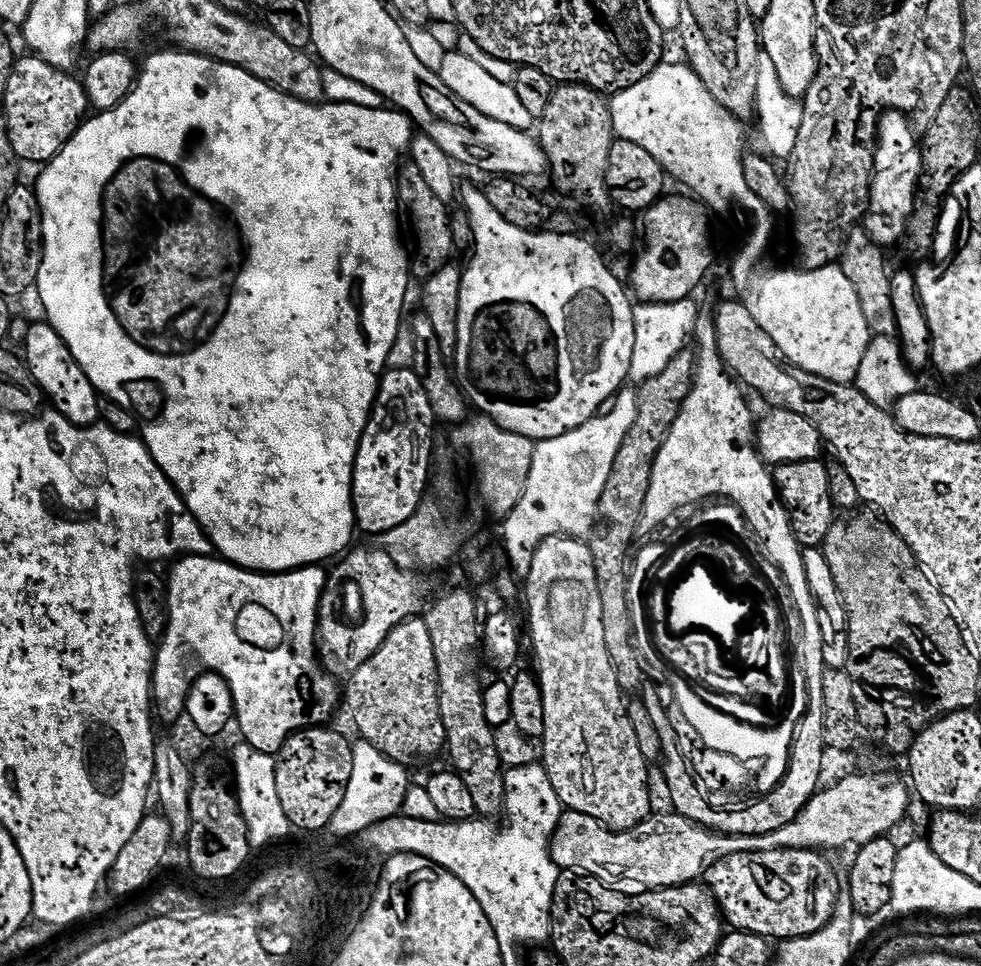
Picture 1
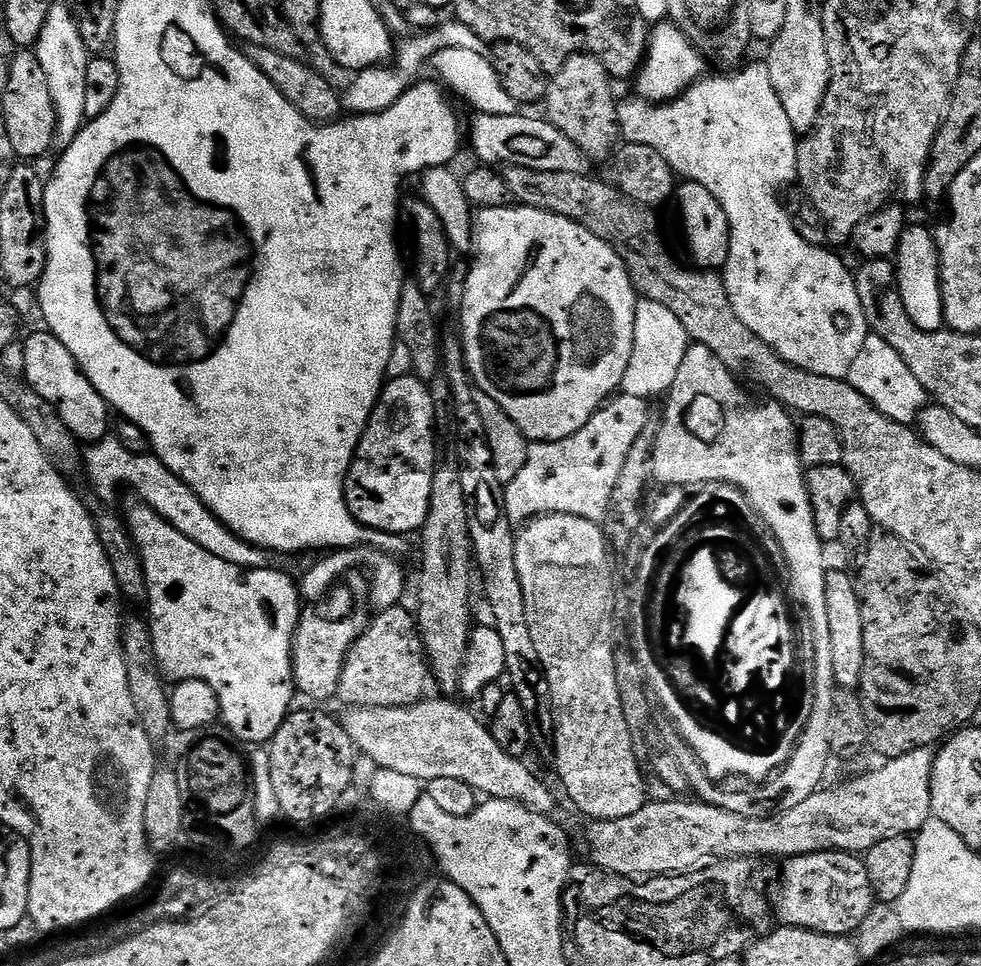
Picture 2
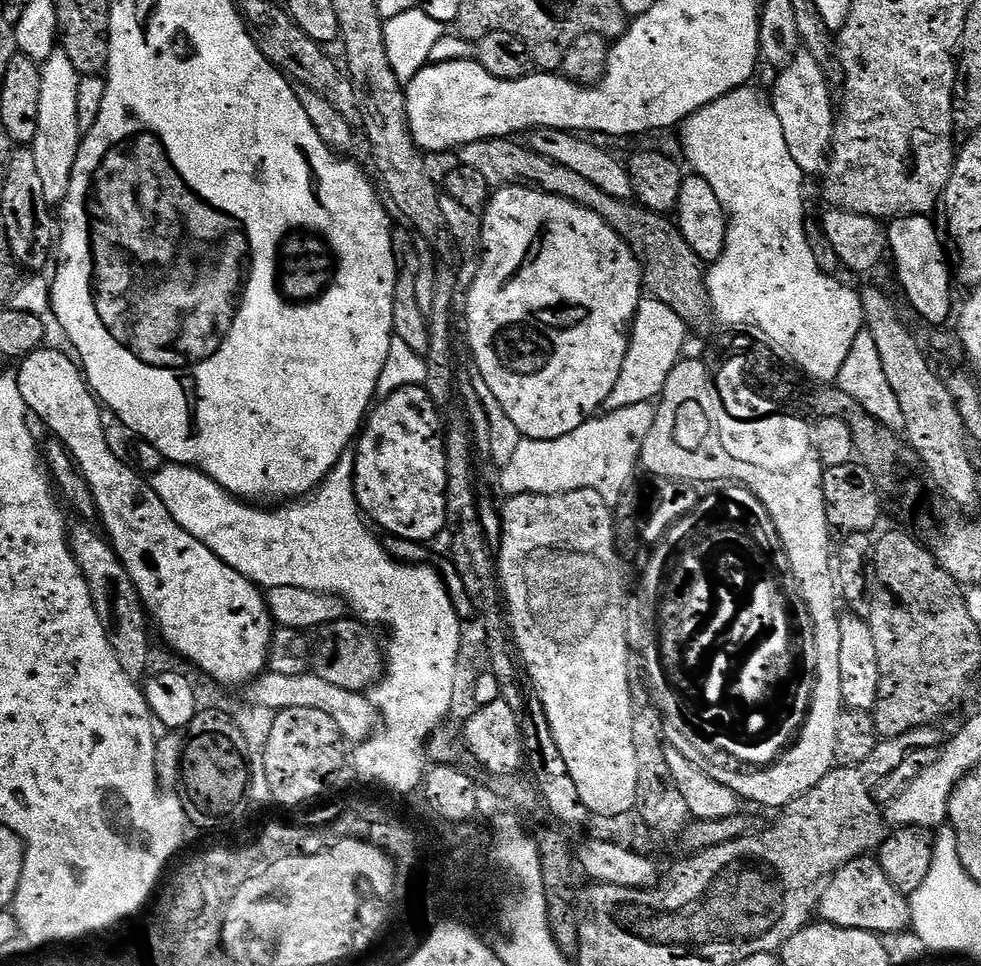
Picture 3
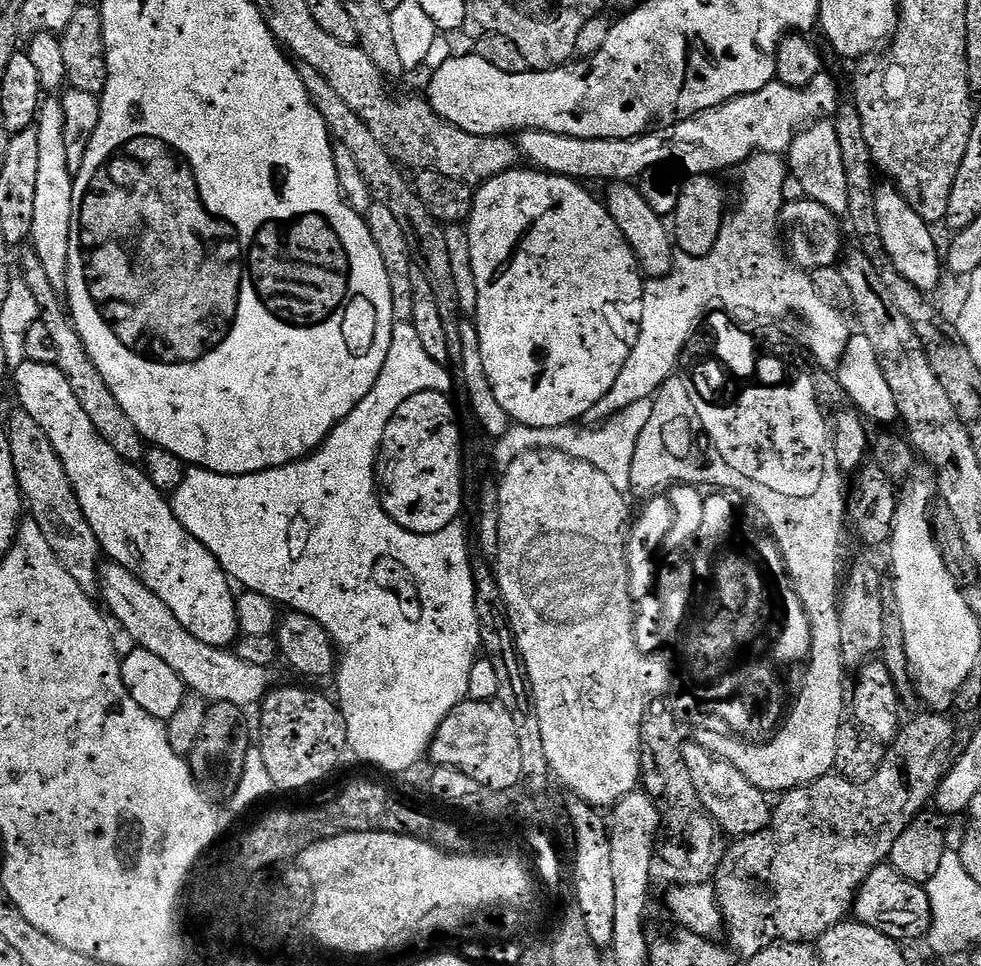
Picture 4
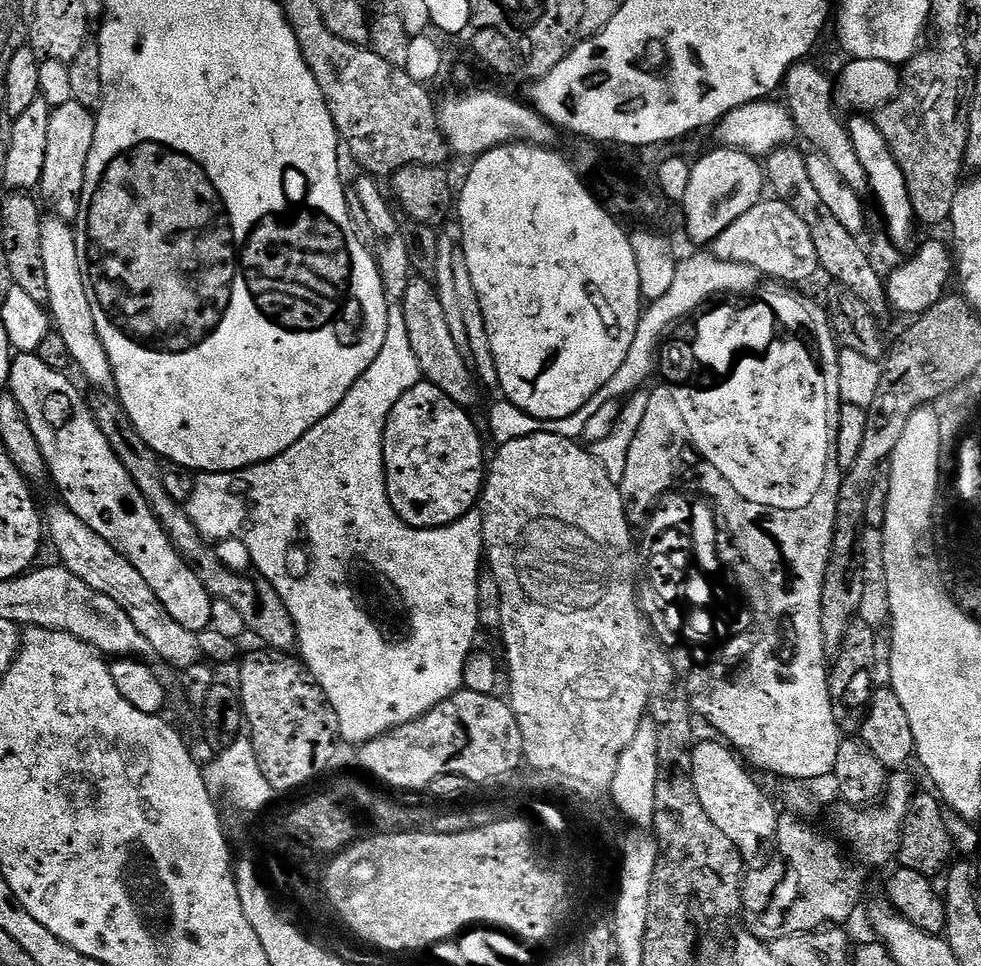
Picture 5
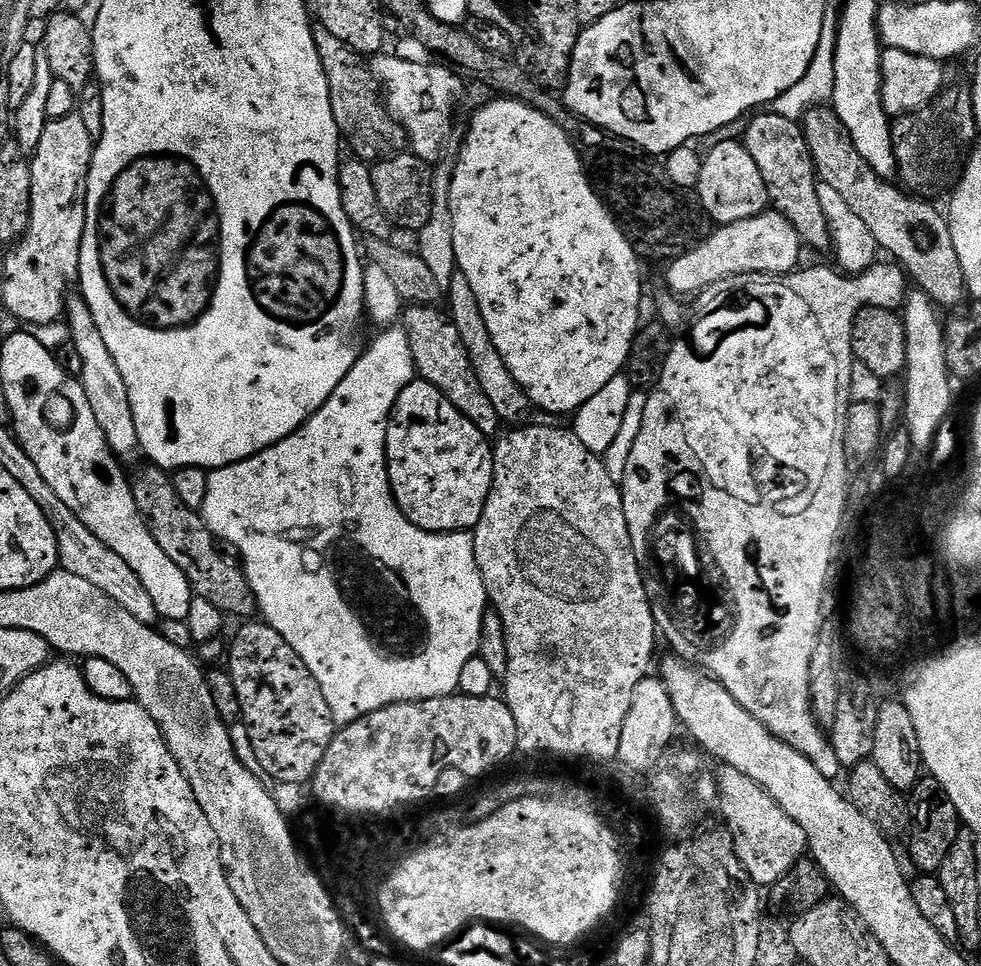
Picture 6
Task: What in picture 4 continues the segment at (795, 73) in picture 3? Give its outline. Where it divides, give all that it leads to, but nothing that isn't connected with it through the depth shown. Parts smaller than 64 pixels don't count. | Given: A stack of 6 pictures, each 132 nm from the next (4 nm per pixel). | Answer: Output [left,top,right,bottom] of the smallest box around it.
[786,119,847,218]

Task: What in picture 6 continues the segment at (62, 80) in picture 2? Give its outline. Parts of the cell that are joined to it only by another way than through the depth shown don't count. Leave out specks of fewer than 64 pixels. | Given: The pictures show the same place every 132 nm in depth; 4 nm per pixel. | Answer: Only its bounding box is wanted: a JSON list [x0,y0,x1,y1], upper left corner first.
[66,294,140,462]

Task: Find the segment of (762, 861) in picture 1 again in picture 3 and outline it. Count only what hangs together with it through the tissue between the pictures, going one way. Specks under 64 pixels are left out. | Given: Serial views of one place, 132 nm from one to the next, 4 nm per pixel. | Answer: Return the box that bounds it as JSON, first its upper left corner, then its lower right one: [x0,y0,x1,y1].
[818,854,912,934]

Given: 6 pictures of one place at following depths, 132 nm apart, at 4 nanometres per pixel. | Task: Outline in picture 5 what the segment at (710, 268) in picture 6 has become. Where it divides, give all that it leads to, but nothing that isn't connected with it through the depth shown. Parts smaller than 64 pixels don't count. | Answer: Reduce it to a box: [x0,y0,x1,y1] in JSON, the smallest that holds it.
[710,198,820,286]

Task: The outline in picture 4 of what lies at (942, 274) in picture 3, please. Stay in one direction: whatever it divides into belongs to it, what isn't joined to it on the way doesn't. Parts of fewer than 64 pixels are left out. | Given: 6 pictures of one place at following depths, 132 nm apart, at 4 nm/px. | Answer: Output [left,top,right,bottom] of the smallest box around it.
[876,183,942,294]

